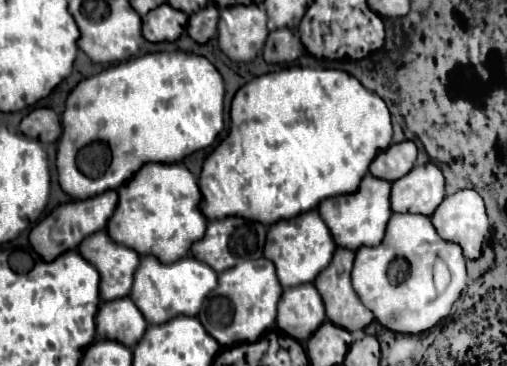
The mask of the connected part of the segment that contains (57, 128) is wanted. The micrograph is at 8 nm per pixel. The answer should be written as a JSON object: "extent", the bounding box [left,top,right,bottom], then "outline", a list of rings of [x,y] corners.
{"extent":[19,108,61,144],"outline":[[[35,108],[21,120],[19,130],[27,138],[35,138],[41,144],[51,144],[61,136],[61,120],[51,108]]]}

